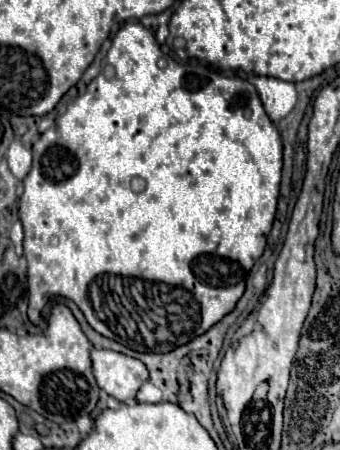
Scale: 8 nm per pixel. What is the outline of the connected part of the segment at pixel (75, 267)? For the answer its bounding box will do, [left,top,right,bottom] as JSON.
[20,21,282,353]

